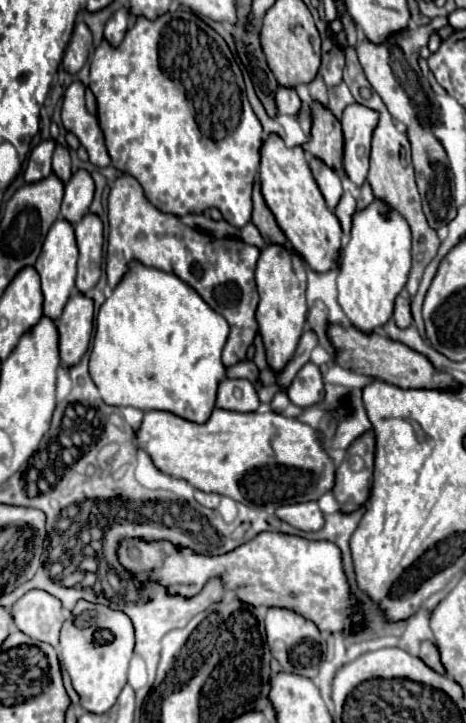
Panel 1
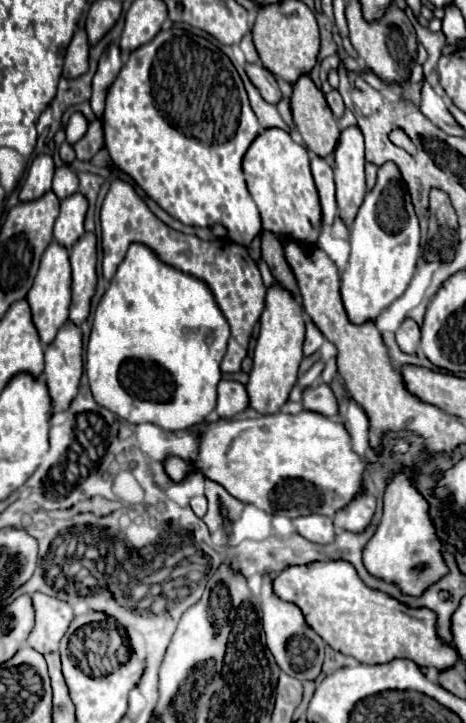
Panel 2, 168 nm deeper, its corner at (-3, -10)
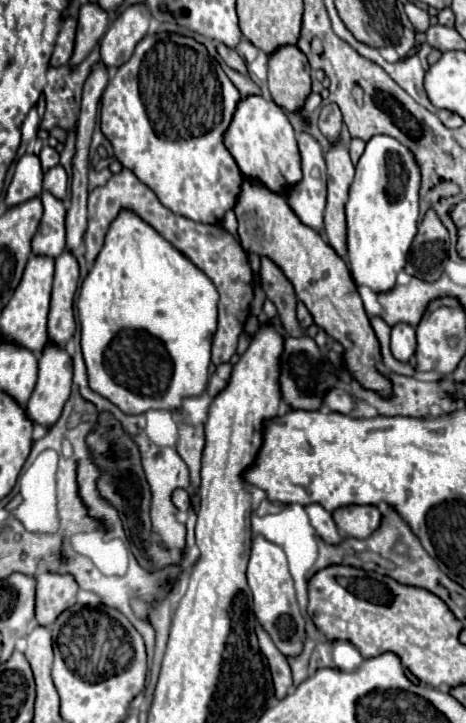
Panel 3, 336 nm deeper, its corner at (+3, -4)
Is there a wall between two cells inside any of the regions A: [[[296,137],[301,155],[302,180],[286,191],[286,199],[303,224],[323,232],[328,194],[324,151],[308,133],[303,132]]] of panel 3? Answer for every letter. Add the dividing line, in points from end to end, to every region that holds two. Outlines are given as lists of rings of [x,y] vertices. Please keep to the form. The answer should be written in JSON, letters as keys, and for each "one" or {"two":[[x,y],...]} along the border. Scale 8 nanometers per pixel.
{"A":"one"}

